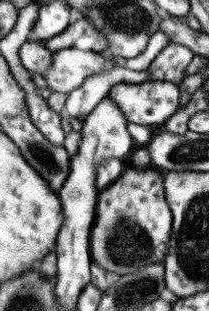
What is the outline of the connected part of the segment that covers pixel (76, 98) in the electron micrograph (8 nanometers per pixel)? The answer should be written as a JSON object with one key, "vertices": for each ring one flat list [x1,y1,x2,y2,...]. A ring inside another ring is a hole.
{"vertices":[[117,66,112,67,110,71,86,76,80,87,66,95,64,113,74,118,86,116,106,97,114,84,140,84,146,81,146,76,146,70,134,72]]}

